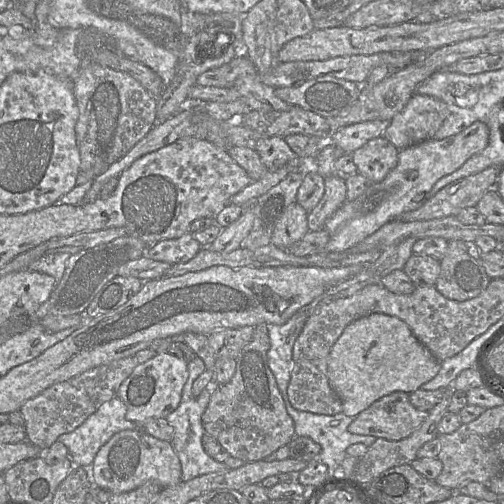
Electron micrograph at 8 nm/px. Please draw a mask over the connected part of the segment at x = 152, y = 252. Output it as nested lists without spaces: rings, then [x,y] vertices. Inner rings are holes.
[[[188,232],[179,238],[162,240],[149,246],[144,255],[174,265],[191,260],[201,247],[193,233]]]

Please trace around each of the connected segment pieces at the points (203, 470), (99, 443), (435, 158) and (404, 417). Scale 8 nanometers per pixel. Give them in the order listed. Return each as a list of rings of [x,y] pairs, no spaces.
[[[200,357],[190,360],[187,362],[187,365],[189,376],[183,387],[181,402],[179,406],[165,418],[174,428],[174,437],[170,443],[181,462],[183,481],[188,481],[204,474],[221,472],[229,469],[224,462],[216,461],[209,456],[205,452],[202,445],[202,437],[205,435],[205,430],[202,425],[202,415],[210,400],[214,380],[212,380],[196,398],[193,395],[193,383],[201,375],[201,373],[207,369],[207,367]]]
[[[118,397],[103,403],[82,425],[71,433],[59,436],[58,441],[65,445],[70,453],[74,467],[90,468],[100,448],[116,433],[123,430],[139,430],[141,428],[126,417],[127,407]]]
[[[475,122],[456,135],[441,140],[431,138],[399,150],[396,167],[382,181],[369,182],[359,197],[346,200],[325,222],[324,229],[329,232],[330,240],[324,253],[349,251],[387,223],[425,204],[435,183],[484,150],[488,140],[488,126]]]
[[[394,392],[384,396],[359,413],[348,431],[352,434],[374,436],[399,441],[417,430],[428,416],[412,406],[409,394]]]

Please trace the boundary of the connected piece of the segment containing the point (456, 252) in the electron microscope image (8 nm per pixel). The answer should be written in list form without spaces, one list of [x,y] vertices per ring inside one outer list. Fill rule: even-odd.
[[[447,240],[448,250],[440,259],[440,274],[434,287],[446,298],[466,301],[486,290],[491,278],[480,259],[471,257],[457,246],[457,240]]]

